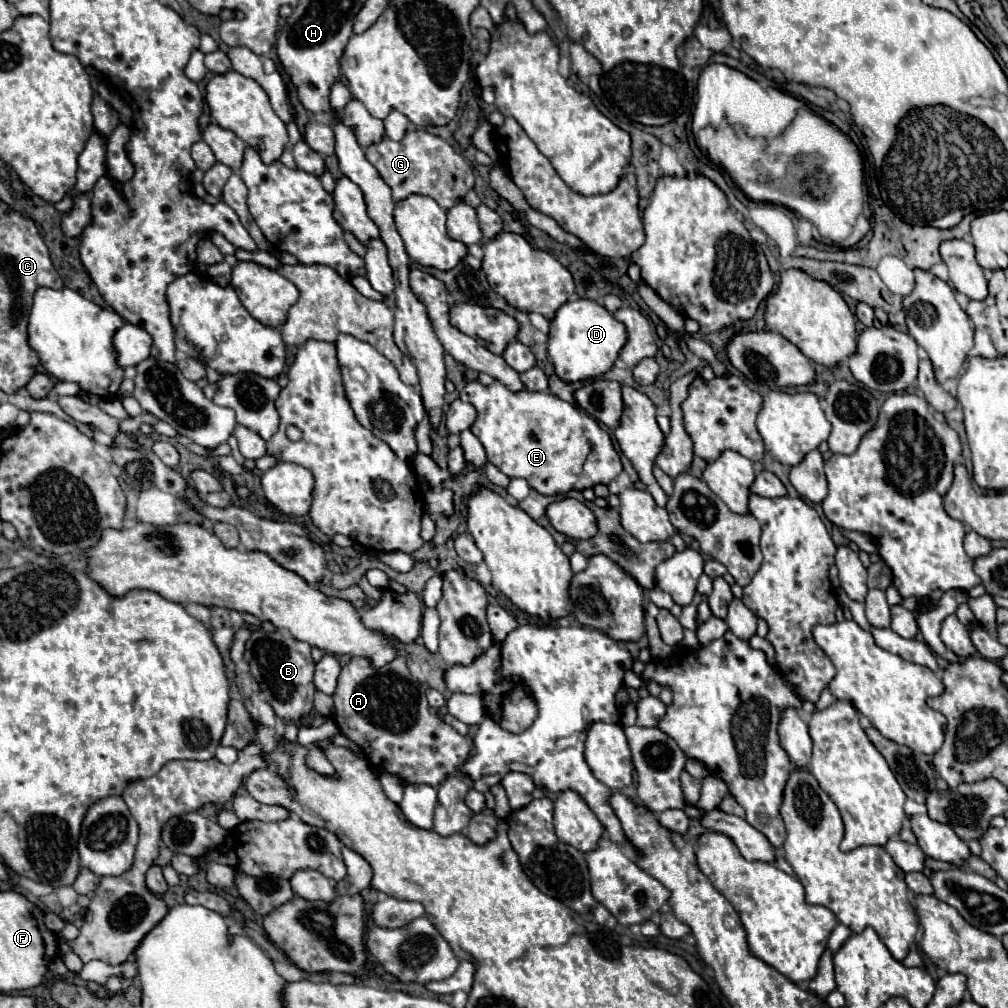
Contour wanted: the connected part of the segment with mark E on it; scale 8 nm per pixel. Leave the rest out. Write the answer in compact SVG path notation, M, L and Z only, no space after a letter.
M472 380L460 392L460 400L470 402L478 412L476 422L470 430L482 442L488 462L510 478L524 478L528 486L534 488L538 494L552 496L552 494L566 494L574 488L586 490L596 484L608 484L622 472L618 452L614 450L608 432L602 430L602 426L594 418L590 418L576 406L552 396L550 392L530 392L530 390L512 392L508 386L504 386L498 380L494 380L490 386Z

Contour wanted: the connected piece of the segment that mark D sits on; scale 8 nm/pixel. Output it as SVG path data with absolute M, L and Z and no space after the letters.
M578 298L574 302L562 304L556 316L550 320L548 358L562 382L584 382L602 376L612 368L620 348L624 346L624 340L624 324L620 324L604 306L586 298Z

